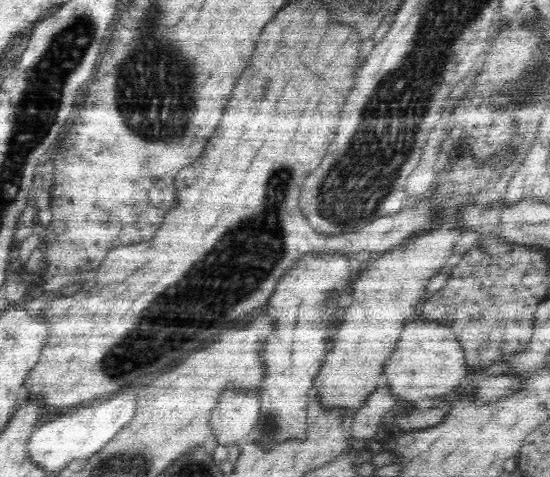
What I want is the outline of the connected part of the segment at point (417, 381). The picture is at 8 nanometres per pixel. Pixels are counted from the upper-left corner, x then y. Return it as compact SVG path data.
M409 323L401 333L397 351L385 365L385 373L393 395L415 403L421 397L441 397L455 391L469 371L463 349L449 327L437 323Z

